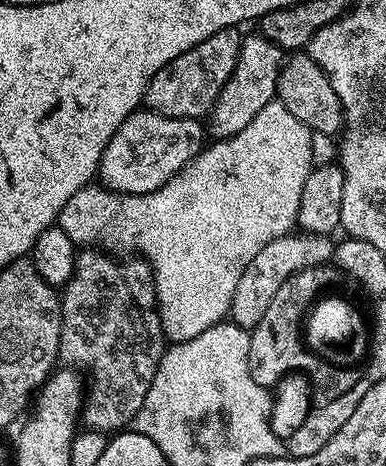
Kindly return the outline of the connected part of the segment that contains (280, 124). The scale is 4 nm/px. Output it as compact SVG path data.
M275 99L271 103L267 103L267 107L263 107L263 111L259 111L259 115L255 115L255 119L251 119L251 123L247 123L247 127L243 127L243 131L206 144L205 148L201 150L201 154L191 164L183 167L183 171L176 173L171 180L163 183L163 187L159 187L155 191L134 195L132 193L114 193L97 183L84 185L82 189L75 191L75 195L71 195L71 199L67 199L63 211L59 211L55 222L56 228L62 229L67 235L67 239L71 239L73 244L78 247L96 247L110 255L144 257L153 269L157 309L160 311L161 326L164 329L166 340L172 344L191 340L207 331L211 326L222 322L228 316L235 287L238 286L239 278L246 270L247 263L251 263L251 259L255 259L255 255L259 255L259 251L263 251L263 247L267 247L267 243L271 243L271 239L279 239L284 233L294 232L299 215L299 199L303 196L303 183L307 183L307 175L315 167L313 140L315 140L313 130L303 123L299 123L299 119L295 119L295 115L291 115L291 111L287 111L287 107L283 107L283 103Z

